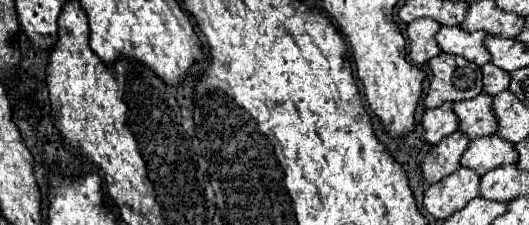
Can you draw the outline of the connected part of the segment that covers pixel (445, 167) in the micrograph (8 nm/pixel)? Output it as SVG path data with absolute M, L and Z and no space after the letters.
M455 131L433 145L423 161L423 177L427 183L435 183L461 167L461 155L469 143L469 137L463 131Z

